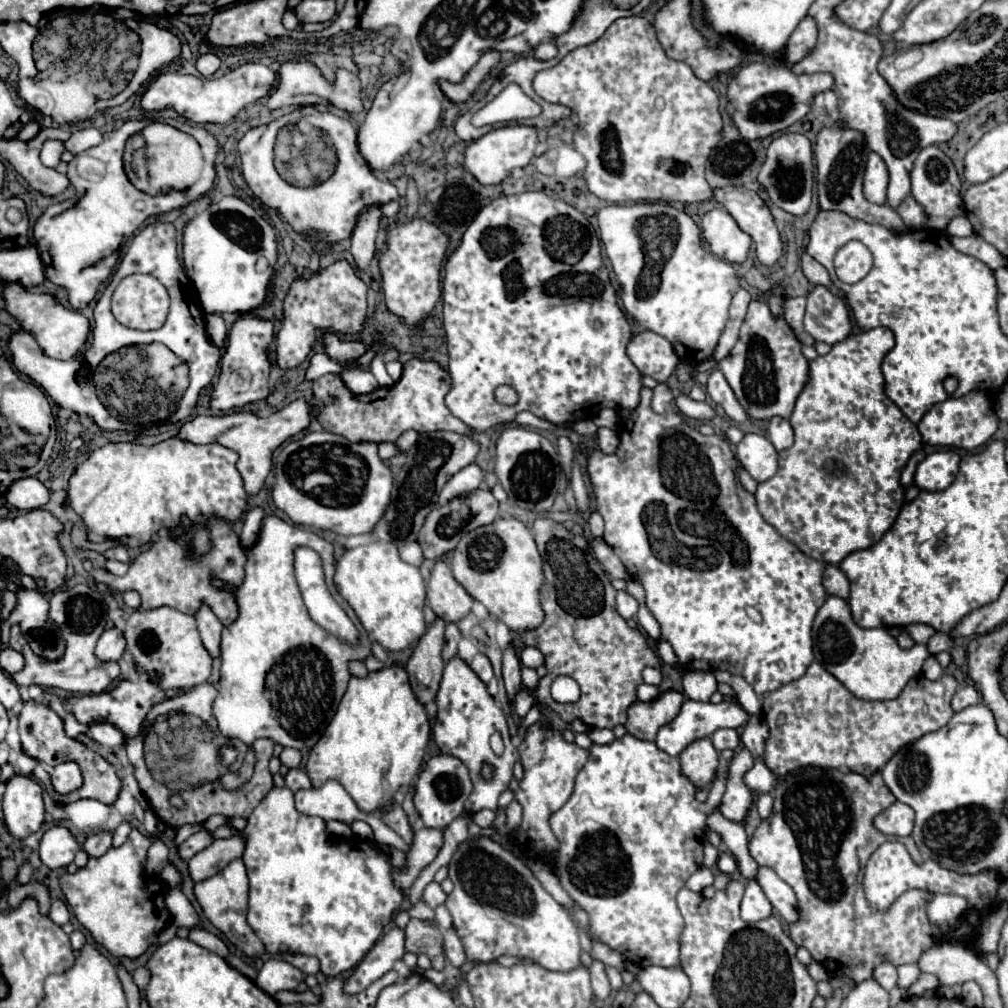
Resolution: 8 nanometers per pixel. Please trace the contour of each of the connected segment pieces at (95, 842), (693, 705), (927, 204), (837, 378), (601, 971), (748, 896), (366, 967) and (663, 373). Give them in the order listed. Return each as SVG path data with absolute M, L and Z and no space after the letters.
M111 832L89 834L87 840L85 840L85 844L83 844L83 850L89 856L101 856L101 854L105 854L111 848L111 840L113 840L113 834Z
M687 700L683 706L681 706L681 712L675 716L675 720L671 720L669 724L661 726L659 732L657 732L657 738L655 738L655 744L665 750L669 756L679 756L683 748L687 748L693 740L697 738L705 738L705 736L711 736L715 730L719 728L741 728L745 726L749 714L747 710L739 704L739 702L733 702L733 700L723 700L719 704L713 704L713 702L695 702L695 700Z
M927 146L919 152L915 166L911 170L911 194L913 198L923 206L927 214L925 228L937 230L945 236L949 236L947 226L955 216L961 216L963 210L963 200L961 200L961 180L959 174L953 166L953 162L937 148L937 146Z
M873 328L873 330L865 330L861 334L851 334L847 340L835 344L831 348L831 352L827 356L819 356L817 360L809 362L809 370L811 370L811 378L807 382L807 386L803 388L803 392L797 398L793 416L791 416L791 426L795 430L795 444L783 452L779 452L779 470L773 478L761 482L757 486L755 498L757 498L757 508L763 514L763 518L777 528L777 532L781 536L785 536L787 540L791 540L803 554L821 560L821 562L829 562L829 564L839 564L847 554L855 552L855 550L863 550L867 546L871 546L873 542L881 540L881 536L891 528L891 524L895 522L903 502L905 502L905 488L901 486L901 470L907 464L909 456L921 448L921 434L917 430L917 426L913 422L909 422L909 418L887 398L885 394L885 380L883 380L883 372L881 372L881 362L885 358L885 354L889 350L893 350L895 346L895 336L889 328Z
M593 960L591 968L591 986L593 986L593 994L599 998L599 1000L605 1000L611 992L611 986L609 986L609 978L605 974L605 964L601 960Z
M749 880L745 888L745 896L741 900L741 918L745 922L757 922L769 918L771 914L773 914L773 906L763 894L761 886L755 880Z
M391 928L377 944L367 952L361 964L355 968L353 976L345 982L345 992L355 994L365 990L369 984L379 980L385 972L393 968L393 962L405 954L405 932L401 928Z
M641 332L631 338L627 356L643 376L651 376L657 382L665 382L679 364L671 342L655 332Z

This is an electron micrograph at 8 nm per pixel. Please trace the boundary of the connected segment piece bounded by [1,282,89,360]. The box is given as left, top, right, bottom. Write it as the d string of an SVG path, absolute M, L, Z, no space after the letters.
M3 282L1 294L5 300L5 310L15 318L15 322L21 328L25 328L27 332L31 332L35 336L37 344L45 350L47 356L59 358L59 360L69 360L83 346L83 342L89 334L89 320L81 312L59 304L59 300L53 294L31 292L17 282Z

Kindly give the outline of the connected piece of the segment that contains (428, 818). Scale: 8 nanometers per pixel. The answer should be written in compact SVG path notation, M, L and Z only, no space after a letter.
M437 754L427 760L427 766L419 772L413 788L415 788L413 804L423 824L427 828L445 828L455 818L465 814L463 804L471 794L471 780L469 780L469 772L465 764L459 758L449 756L449 754Z

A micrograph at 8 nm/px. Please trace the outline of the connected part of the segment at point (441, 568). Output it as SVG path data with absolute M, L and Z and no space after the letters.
M437 560L427 582L427 602L433 612L445 622L459 622L463 616L469 614L473 598L453 578L449 564Z

